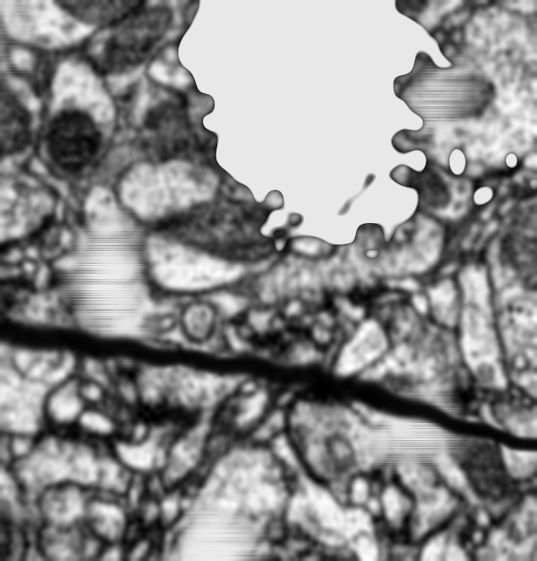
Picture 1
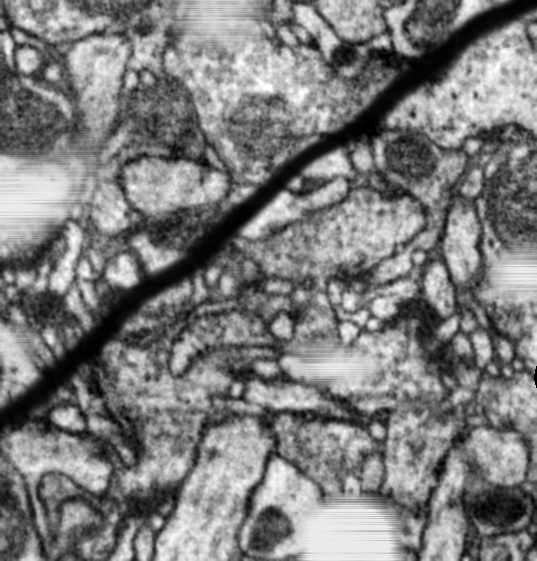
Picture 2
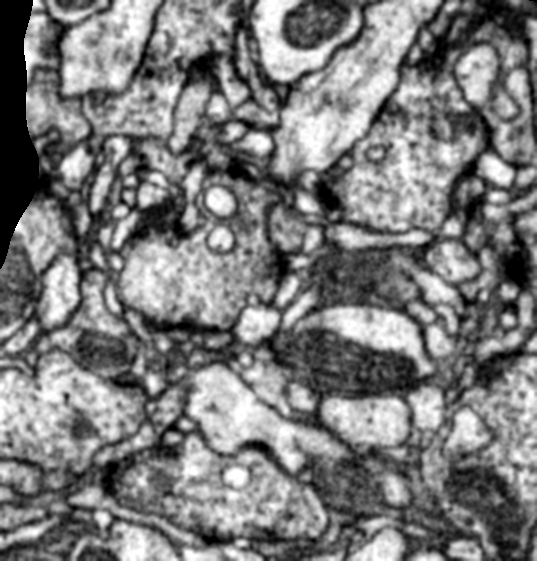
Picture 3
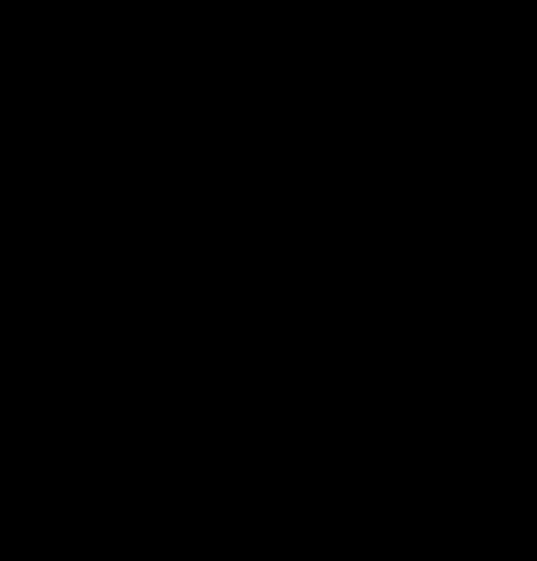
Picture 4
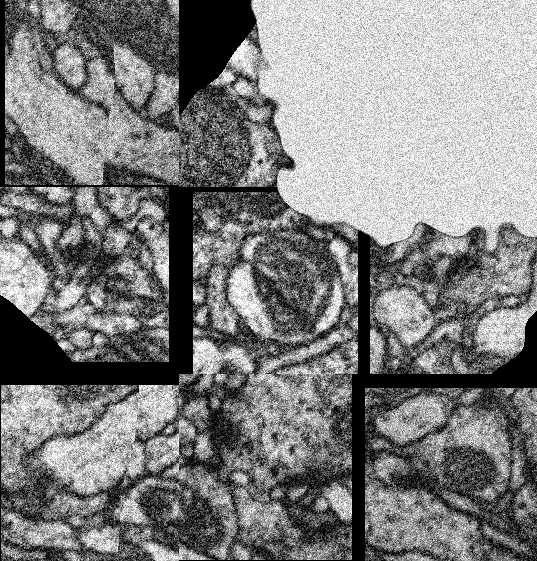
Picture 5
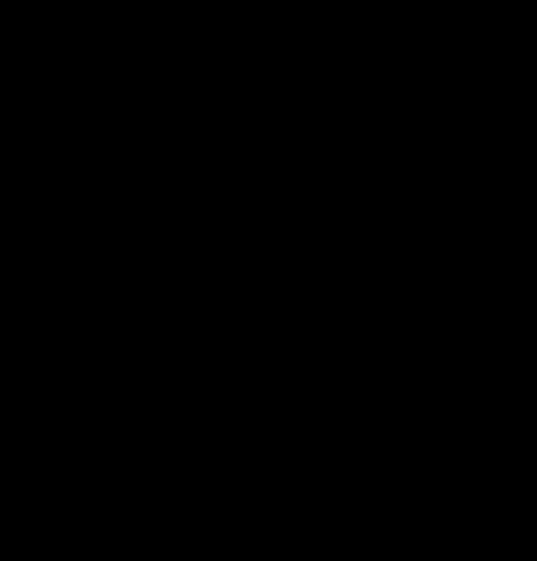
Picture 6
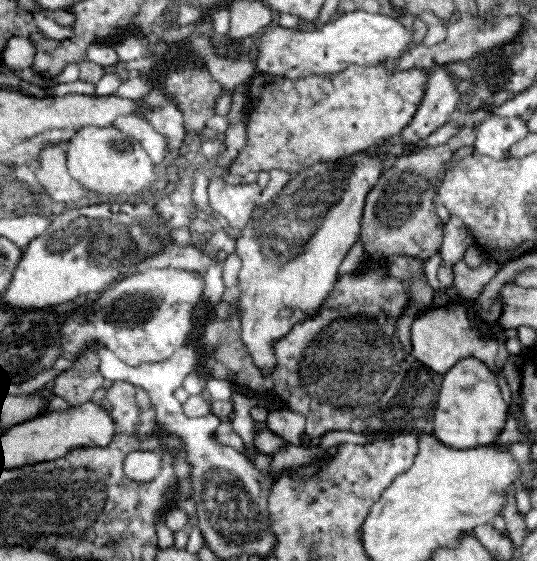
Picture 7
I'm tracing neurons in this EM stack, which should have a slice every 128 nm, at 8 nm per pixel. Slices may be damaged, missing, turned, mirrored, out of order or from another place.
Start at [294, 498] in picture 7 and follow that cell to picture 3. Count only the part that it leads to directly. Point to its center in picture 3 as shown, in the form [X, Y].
[196, 18]

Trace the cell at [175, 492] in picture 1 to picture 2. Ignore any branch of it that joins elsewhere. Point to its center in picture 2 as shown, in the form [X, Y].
[144, 545]

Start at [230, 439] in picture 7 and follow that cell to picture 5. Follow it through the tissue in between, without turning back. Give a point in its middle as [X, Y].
[200, 387]

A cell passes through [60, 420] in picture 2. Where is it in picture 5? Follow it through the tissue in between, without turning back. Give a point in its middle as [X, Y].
[346, 506]

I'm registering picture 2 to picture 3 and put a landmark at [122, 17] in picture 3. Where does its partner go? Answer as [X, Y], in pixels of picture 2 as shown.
[460, 502]

